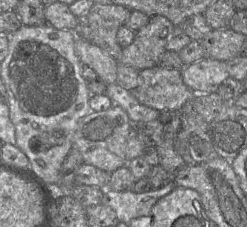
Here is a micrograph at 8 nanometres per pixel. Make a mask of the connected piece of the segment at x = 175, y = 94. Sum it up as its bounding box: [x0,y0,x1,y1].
[131,65,194,111]

